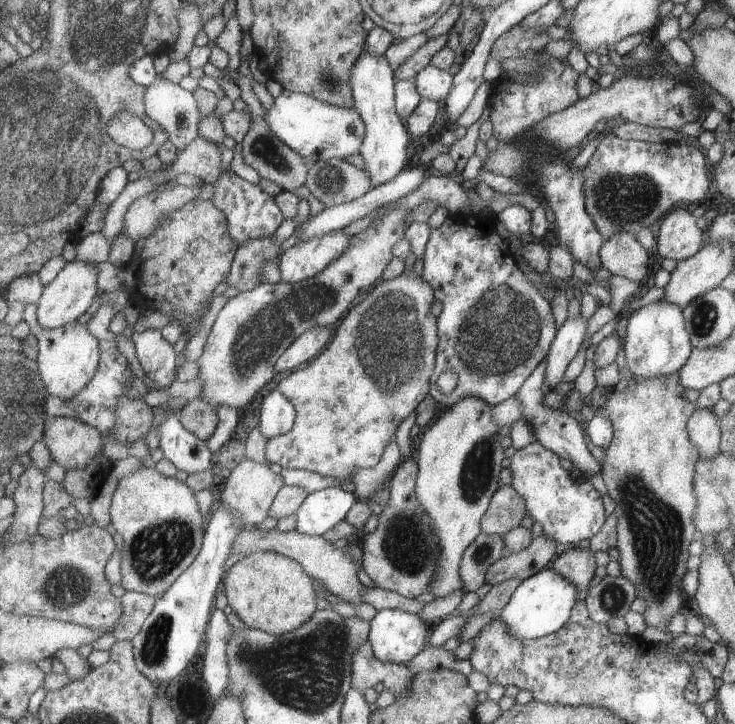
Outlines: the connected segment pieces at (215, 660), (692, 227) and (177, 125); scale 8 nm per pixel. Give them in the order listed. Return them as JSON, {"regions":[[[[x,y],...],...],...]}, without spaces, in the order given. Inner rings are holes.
{"regions":[[[[215,610],[206,635],[207,654],[203,670],[203,678],[213,700],[219,701],[228,692],[230,669],[227,650],[234,630],[227,620],[227,614],[223,610]]],[[[677,208],[663,218],[659,229],[658,254],[665,259],[685,261],[698,254],[707,244],[707,234],[697,226],[697,218],[689,210]]],[[[158,77],[152,86],[147,87],[145,107],[146,114],[165,128],[170,141],[179,151],[185,150],[193,140],[200,137],[199,127],[203,114],[194,92],[189,92],[177,83]]]]}

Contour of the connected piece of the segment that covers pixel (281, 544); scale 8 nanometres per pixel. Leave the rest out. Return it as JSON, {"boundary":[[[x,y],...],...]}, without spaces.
{"boundary":[[[245,527],[241,530],[239,538],[233,544],[233,555],[249,556],[261,551],[273,551],[286,557],[293,558],[301,563],[304,570],[311,579],[321,582],[333,595],[339,596],[339,600],[347,603],[358,604],[362,602],[363,584],[359,580],[359,568],[355,564],[353,557],[345,547],[337,548],[333,546],[324,536],[309,536],[299,531],[281,532],[273,528],[268,532],[256,529],[255,527]]]}

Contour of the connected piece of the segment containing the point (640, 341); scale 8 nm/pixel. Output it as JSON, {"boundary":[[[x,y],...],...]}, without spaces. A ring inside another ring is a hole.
{"boundary":[[[658,301],[636,310],[628,320],[623,349],[626,368],[632,376],[647,381],[679,373],[694,350],[683,308]]]}

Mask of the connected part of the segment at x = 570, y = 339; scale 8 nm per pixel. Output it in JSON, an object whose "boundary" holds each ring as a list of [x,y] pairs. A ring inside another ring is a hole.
{"boundary":[[[578,314],[565,322],[558,328],[556,340],[553,342],[552,349],[546,357],[546,384],[555,389],[561,382],[566,382],[566,374],[569,366],[572,365],[573,360],[580,354],[584,341],[588,334],[588,320],[589,318],[581,318]]]}

